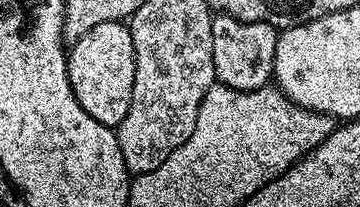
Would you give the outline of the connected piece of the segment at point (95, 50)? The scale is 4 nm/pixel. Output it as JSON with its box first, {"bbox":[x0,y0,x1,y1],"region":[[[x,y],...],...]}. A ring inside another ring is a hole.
{"bbox":[67,21,135,127],"region":[[[125,21],[91,27],[91,31],[68,50],[67,68],[71,91],[75,99],[79,99],[79,107],[83,107],[91,119],[110,127],[123,123],[123,115],[127,115],[127,107],[131,107],[135,84],[135,48]]]}

